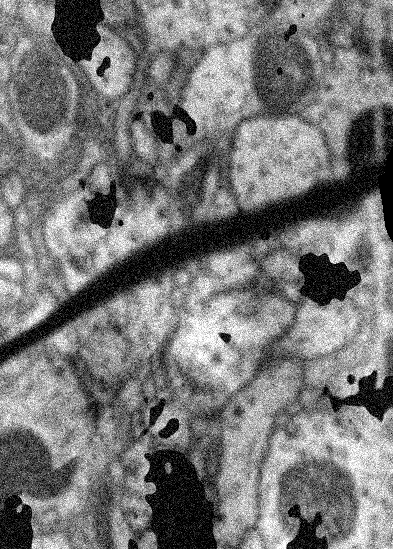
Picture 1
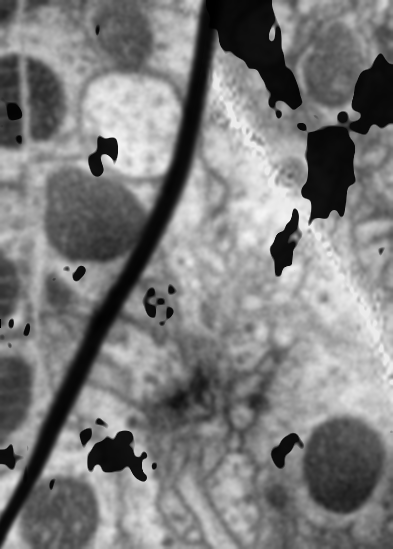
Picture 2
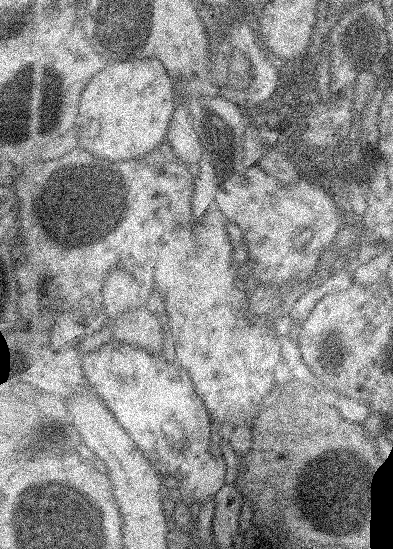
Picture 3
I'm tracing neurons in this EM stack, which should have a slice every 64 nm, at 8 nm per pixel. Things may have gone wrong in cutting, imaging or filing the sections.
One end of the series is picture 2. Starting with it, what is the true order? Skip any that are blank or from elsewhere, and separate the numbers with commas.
2, 1, 3

